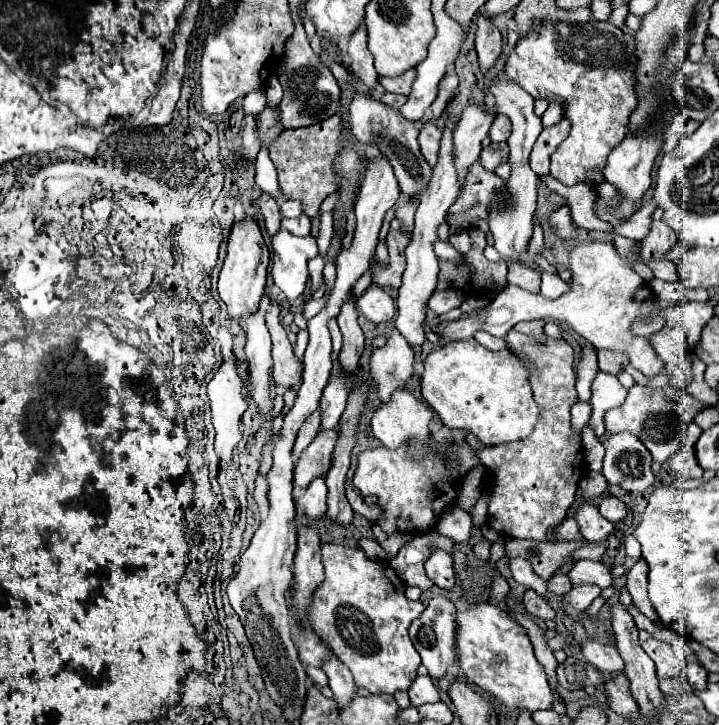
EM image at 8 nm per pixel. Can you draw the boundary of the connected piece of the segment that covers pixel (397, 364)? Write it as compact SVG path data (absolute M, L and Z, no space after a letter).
M398 329L384 333L386 345L370 355L370 377L382 403L388 403L396 389L402 389L414 373L414 349Z

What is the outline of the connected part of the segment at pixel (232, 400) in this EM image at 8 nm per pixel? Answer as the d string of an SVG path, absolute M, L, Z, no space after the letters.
M230 357L224 359L214 379L208 383L208 401L212 407L212 425L216 429L216 453L222 463L228 463L232 457L232 449L240 441L240 417L248 409L248 403L244 401L244 379L238 371L238 359Z

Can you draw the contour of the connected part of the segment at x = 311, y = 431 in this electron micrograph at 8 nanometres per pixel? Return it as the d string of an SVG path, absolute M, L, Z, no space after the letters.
M316 409L306 421L304 425L300 427L298 431L298 437L296 437L296 443L294 443L294 461L296 457L300 457L300 453L310 445L310 441L316 437L316 433L320 431L320 423L322 423L322 417L320 417L320 409Z

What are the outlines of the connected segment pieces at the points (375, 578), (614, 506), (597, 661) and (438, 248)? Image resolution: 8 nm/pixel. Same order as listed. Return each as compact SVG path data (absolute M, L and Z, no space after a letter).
M322 545L322 565L324 565L324 571L326 571L326 579L324 579L324 583L316 589L316 593L314 593L314 603L312 603L312 611L310 611L310 621L312 621L314 631L320 635L320 639L322 639L326 645L330 645L330 649L338 655L338 659L352 671L354 683L356 683L358 687L368 689L370 693L390 693L390 695L396 693L396 691L406 691L406 689L412 685L412 681L416 679L418 667L422 665L420 655L416 653L416 649L414 649L414 645L412 645L412 641L410 641L410 637L408 637L408 627L410 627L410 623L412 623L416 617L420 617L420 613L424 611L424 605L422 605L420 601L410 601L410 599L406 599L406 595L404 595L406 585L400 581L400 577L396 577L396 573L394 573L386 563L368 559L362 549L350 549L350 547L342 547L342 545Z
M604 497L604 499L602 499L602 505L600 505L600 513L602 513L602 517L606 517L608 521L618 523L618 521L622 521L622 519L626 517L628 507L626 507L624 501L620 501L620 499L616 499L616 497Z
M586 641L580 645L584 659L600 671L618 671L622 669L622 659L616 647L604 645L598 641Z
M439 239L434 243L434 251L438 257L450 261L456 261L462 257L449 242L443 242Z

